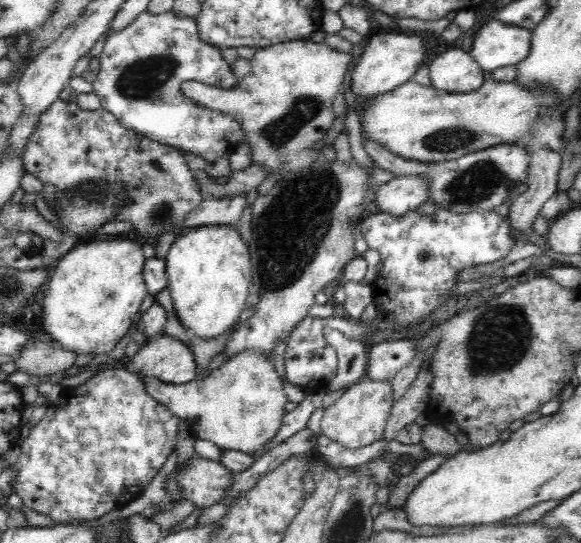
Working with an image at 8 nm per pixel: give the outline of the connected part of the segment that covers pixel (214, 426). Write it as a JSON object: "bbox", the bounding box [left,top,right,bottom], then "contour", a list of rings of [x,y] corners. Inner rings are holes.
{"bbox":[129,350,287,455],"contour":[[[247,350],[241,353],[237,353],[235,354],[235,356],[233,356],[233,358],[227,359],[218,369],[211,371],[211,373],[205,378],[201,380],[193,379],[191,380],[191,382],[187,382],[187,384],[167,384],[158,381],[153,377],[147,377],[145,375],[140,376],[140,374],[137,374],[137,371],[133,371],[133,369],[129,371],[135,375],[139,375],[139,377],[142,377],[149,396],[152,396],[162,405],[165,405],[165,407],[167,407],[169,411],[171,411],[171,413],[177,415],[177,418],[185,421],[185,424],[187,424],[188,429],[195,435],[195,438],[201,440],[210,440],[211,442],[213,442],[213,444],[216,444],[217,446],[219,446],[219,448],[224,450],[234,450],[250,455],[253,454],[253,452],[257,452],[257,450],[261,450],[261,448],[263,448],[263,446],[267,446],[267,444],[269,444],[269,440],[271,440],[271,438],[273,438],[273,436],[277,434],[277,431],[281,426],[283,415],[286,413],[286,411],[284,411],[285,403],[287,402],[285,391],[283,391],[284,381],[277,374],[277,371],[274,370],[273,362],[269,360],[267,356],[263,356],[261,353],[259,353],[259,351]]]}

